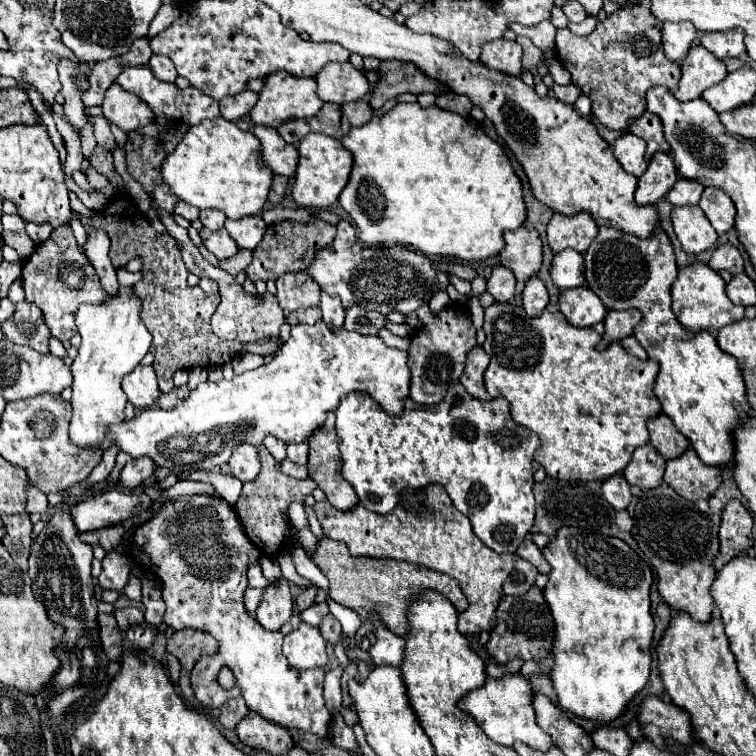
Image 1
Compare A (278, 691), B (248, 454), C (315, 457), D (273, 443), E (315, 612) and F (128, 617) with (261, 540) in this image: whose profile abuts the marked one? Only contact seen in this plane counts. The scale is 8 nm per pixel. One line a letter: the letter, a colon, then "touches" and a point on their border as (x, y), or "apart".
A: touches (245, 531)
B: touches (259, 464)
C: touches (314, 481)
D: touches (270, 453)
E: apart
F: apart

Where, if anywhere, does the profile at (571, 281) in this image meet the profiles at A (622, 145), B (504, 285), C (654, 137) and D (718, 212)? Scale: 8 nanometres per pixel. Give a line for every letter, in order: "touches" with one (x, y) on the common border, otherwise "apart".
A: apart
B: apart
C: apart
D: apart

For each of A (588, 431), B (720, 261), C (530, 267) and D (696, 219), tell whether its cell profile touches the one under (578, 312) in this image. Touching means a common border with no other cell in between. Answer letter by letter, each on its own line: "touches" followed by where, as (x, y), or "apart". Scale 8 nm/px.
A: touches (572, 324)
B: apart
C: apart
D: apart

